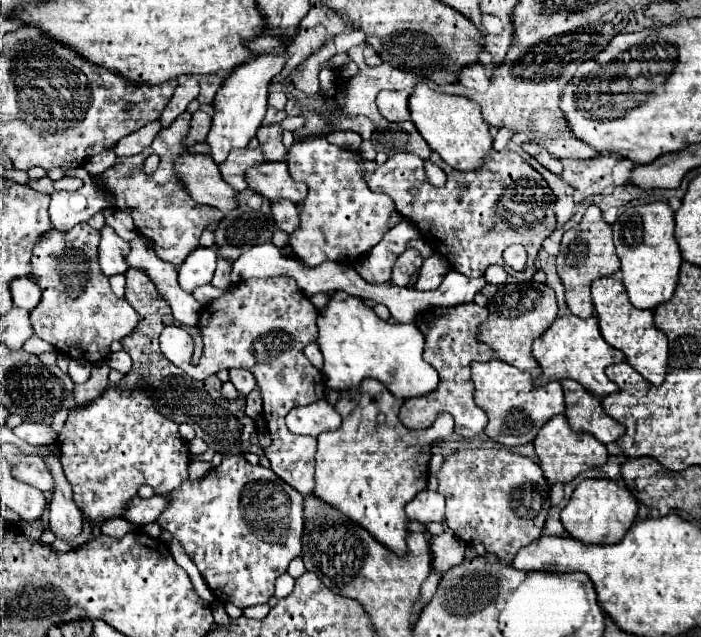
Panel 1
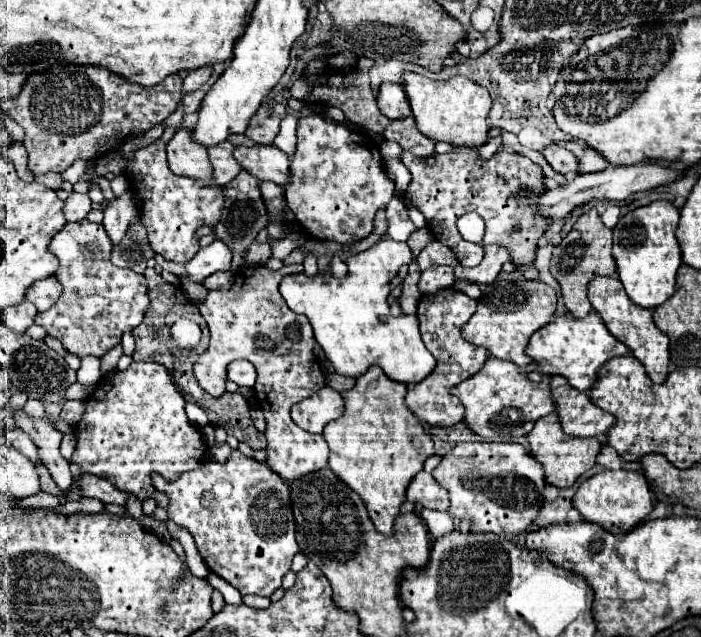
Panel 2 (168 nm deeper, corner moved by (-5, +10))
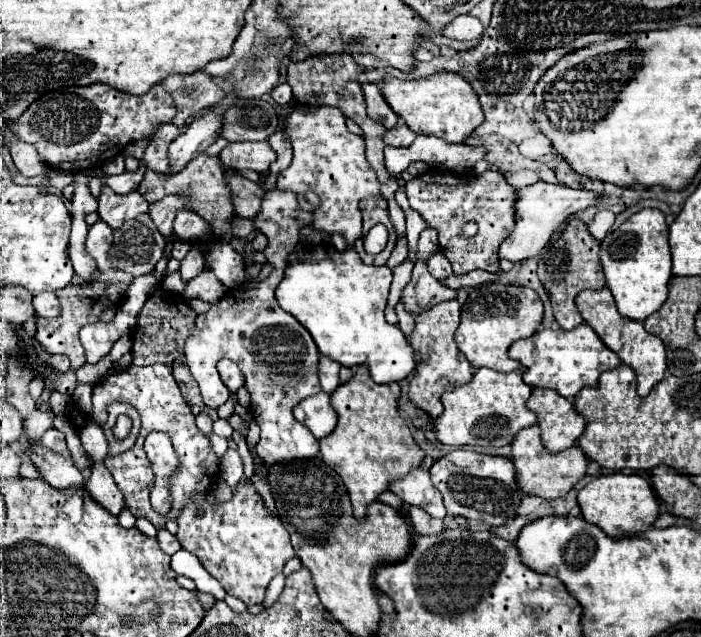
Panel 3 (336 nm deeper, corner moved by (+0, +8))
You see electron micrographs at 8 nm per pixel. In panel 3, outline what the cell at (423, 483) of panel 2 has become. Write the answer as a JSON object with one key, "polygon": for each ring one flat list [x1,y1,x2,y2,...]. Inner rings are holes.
{"polygon":[[415,467,403,479,395,479,393,483,389,483,389,491,393,491,403,503,421,507,433,517,443,519,447,515,441,493,431,483,429,471,423,467]]}

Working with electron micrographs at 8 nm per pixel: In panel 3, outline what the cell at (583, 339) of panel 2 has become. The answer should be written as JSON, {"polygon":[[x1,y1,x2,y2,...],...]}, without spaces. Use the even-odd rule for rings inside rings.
{"polygon":[[581,323,573,331,541,329,527,339,515,341,509,347,507,355,527,369,523,373,523,381,527,385,555,389,567,399,573,399,583,387,597,387,599,375,621,363,621,359,609,347,603,345,603,341,587,323]]}

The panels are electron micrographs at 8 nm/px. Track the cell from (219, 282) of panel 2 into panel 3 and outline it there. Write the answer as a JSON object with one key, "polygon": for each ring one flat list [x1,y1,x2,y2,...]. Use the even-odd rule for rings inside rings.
{"polygon":[[201,271,191,279,183,291,185,299,203,299,207,303,217,303,223,297,223,285,215,279,213,271]]}

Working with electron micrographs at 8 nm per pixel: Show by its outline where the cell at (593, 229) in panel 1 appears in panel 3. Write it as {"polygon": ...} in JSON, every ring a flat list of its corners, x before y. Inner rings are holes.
{"polygon":[[571,219,567,223,561,237,555,239,549,245,549,249,541,255,537,275,549,293,549,299,553,305,553,315,555,315,555,321,559,323,559,327,565,331,579,327,583,323,583,319,575,307,577,293,585,291,585,289,603,289,605,287,605,275,603,275,603,269,599,263,599,241,595,241,591,237,591,233,587,231,587,225,583,221]]}

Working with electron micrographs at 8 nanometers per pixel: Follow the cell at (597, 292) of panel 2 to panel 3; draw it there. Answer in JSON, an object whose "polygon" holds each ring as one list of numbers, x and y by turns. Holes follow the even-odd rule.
{"polygon":[[607,287,603,289,587,289,581,291,575,299,575,305,583,317,583,321,587,325,593,327,593,331,599,335,599,339,617,353,617,357,629,365,635,375,637,375,637,395,647,397,649,391,653,389,653,385,657,385,667,369,665,363,665,345,657,335,651,335,643,329,643,325,639,321,629,321,625,317,619,315,617,307,615,307,615,299,611,295,611,291]]}

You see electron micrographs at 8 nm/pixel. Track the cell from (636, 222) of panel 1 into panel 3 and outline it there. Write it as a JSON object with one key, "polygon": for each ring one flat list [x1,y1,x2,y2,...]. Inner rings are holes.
{"polygon":[[643,209,631,215,621,227,601,241,601,267,607,289,615,297,619,313,633,321,645,321,667,299,667,283,671,279,671,253,667,243,667,221,659,209]]}

